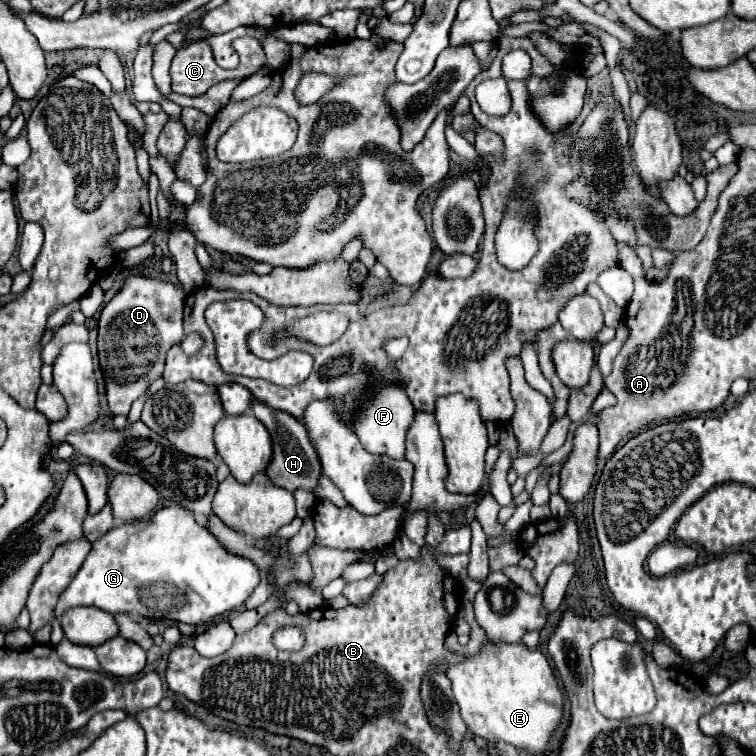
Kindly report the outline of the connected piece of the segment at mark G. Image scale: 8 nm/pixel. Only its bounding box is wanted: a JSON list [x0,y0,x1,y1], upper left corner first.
[55,504,261,624]

